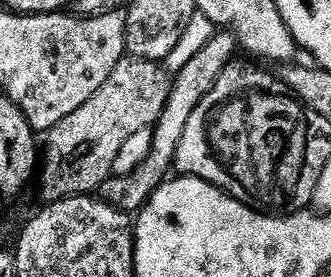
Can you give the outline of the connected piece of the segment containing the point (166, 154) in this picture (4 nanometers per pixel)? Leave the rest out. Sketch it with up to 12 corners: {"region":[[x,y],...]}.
{"region":[[232,32],[175,73],[150,156],[110,176],[100,199],[140,213],[170,175],[195,106],[238,52]]}

